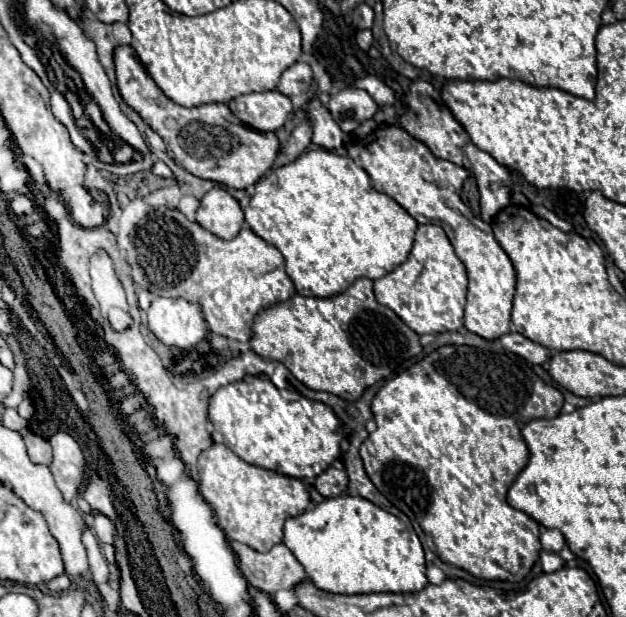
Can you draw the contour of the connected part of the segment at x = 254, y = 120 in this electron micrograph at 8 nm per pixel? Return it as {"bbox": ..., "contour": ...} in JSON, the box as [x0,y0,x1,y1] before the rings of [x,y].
{"bbox":[229,91,293,131],"contour":[[[261,91],[261,93],[247,93],[231,99],[229,109],[233,115],[243,121],[243,125],[255,131],[277,131],[287,123],[293,115],[291,99],[283,93],[275,91]]]}

